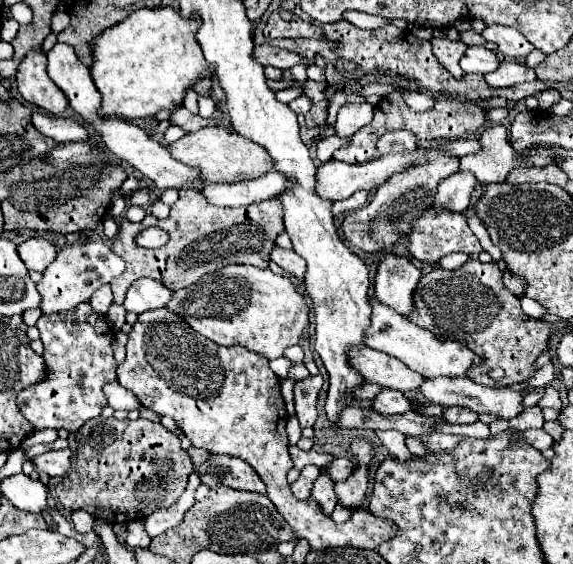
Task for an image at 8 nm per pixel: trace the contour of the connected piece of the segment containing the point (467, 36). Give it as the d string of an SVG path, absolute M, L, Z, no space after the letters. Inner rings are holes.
M474 29L460 33L460 40L467 46L483 46L492 51L497 50L497 46L494 43L486 41L482 35L477 33Z

